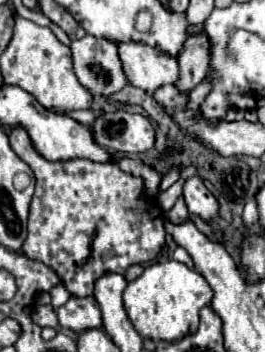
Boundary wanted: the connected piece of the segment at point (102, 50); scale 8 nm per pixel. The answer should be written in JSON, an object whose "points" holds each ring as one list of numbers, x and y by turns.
{"points":[[84,36,70,44,74,72,80,84,98,96,112,96,126,84,118,58,118,44,106,38]]}

